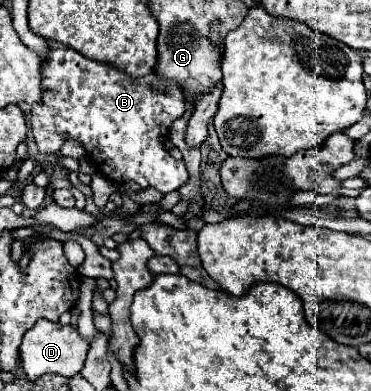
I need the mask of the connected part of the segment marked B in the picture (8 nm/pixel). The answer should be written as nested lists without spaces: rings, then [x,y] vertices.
[[[57,41],[47,45],[49,53],[41,63],[43,101],[31,111],[39,153],[53,155],[65,141],[79,141],[95,171],[113,183],[133,181],[141,189],[153,187],[163,195],[183,187],[189,181],[187,167],[165,149],[171,123],[185,113],[183,89],[163,81],[155,71],[135,79],[115,65],[93,61]]]

